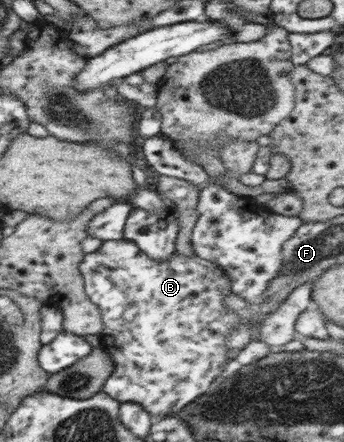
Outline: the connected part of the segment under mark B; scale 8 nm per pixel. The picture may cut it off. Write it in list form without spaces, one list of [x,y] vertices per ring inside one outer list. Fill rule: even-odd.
[[[126,239],[103,241],[102,245],[92,253],[84,254],[83,262],[78,266],[79,271],[84,277],[84,290],[87,296],[99,307],[101,318],[103,318],[103,329],[101,329],[101,348],[107,351],[107,354],[114,360],[114,372],[105,380],[101,390],[110,397],[117,400],[119,404],[126,402],[135,402],[141,405],[141,408],[147,410],[151,415],[161,414],[161,416],[173,416],[173,413],[179,412],[183,407],[192,403],[196,398],[205,394],[213,382],[221,378],[225,372],[227,360],[229,360],[229,349],[227,349],[227,336],[231,328],[237,328],[239,324],[239,315],[237,311],[229,310],[223,305],[225,296],[231,294],[231,279],[227,271],[213,263],[194,256],[181,256],[176,251],[169,259],[153,259],[145,254],[135,242]]]

